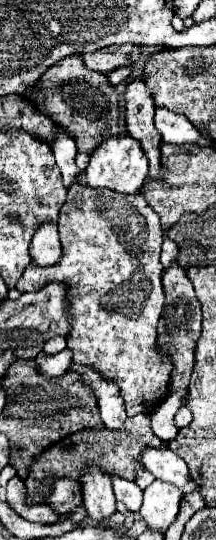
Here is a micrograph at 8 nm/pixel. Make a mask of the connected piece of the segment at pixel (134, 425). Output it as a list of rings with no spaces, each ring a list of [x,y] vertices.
[[[139,413],[135,417],[129,417],[121,429],[83,429],[83,431],[77,431],[61,441],[57,441],[55,445],[47,447],[43,451],[43,455],[39,455],[39,459],[31,465],[31,473],[25,481],[27,487],[31,487],[31,493],[27,493],[27,503],[29,505],[35,505],[41,501],[37,487],[43,485],[43,479],[45,475],[51,475],[51,477],[65,477],[65,479],[79,479],[79,473],[85,465],[91,465],[91,463],[97,463],[105,473],[109,475],[117,475],[121,479],[127,479],[127,481],[135,481],[135,475],[137,475],[137,469],[141,467],[141,453],[145,447],[167,447],[159,437],[155,437],[155,433],[151,431],[151,425],[149,425],[149,417]]]

